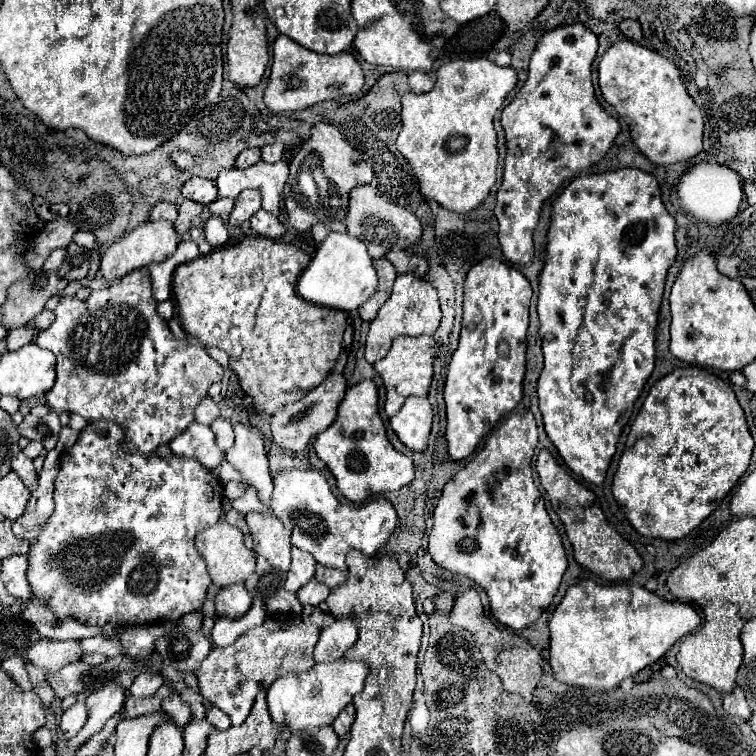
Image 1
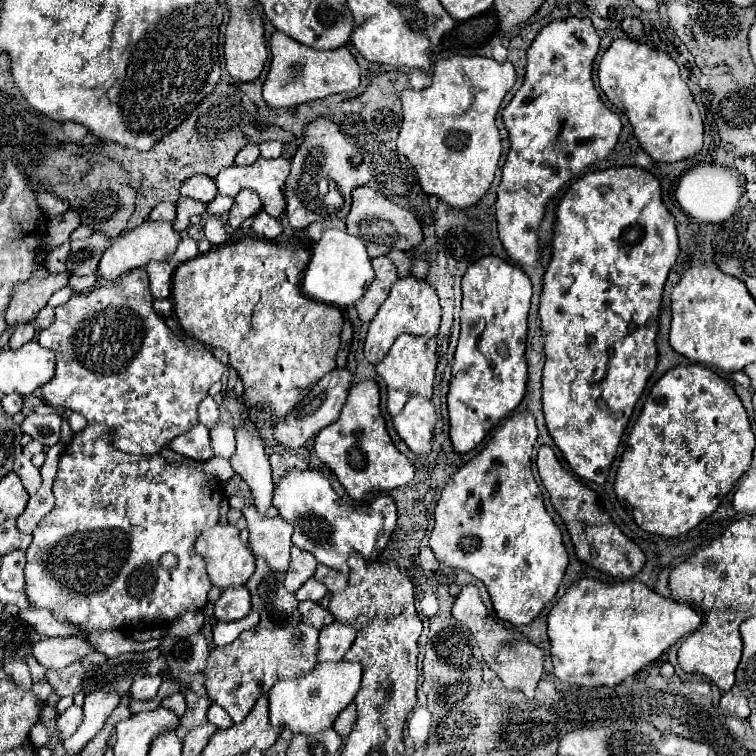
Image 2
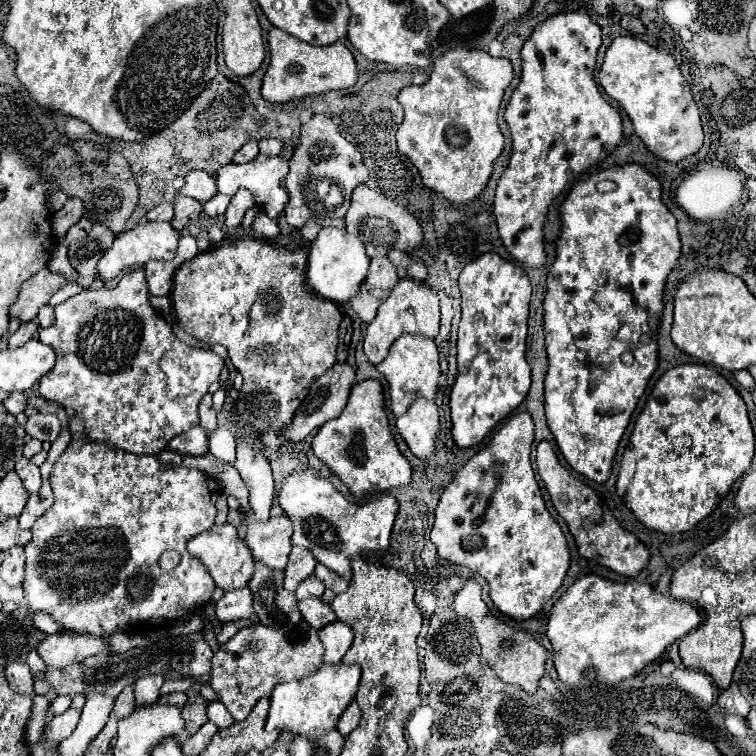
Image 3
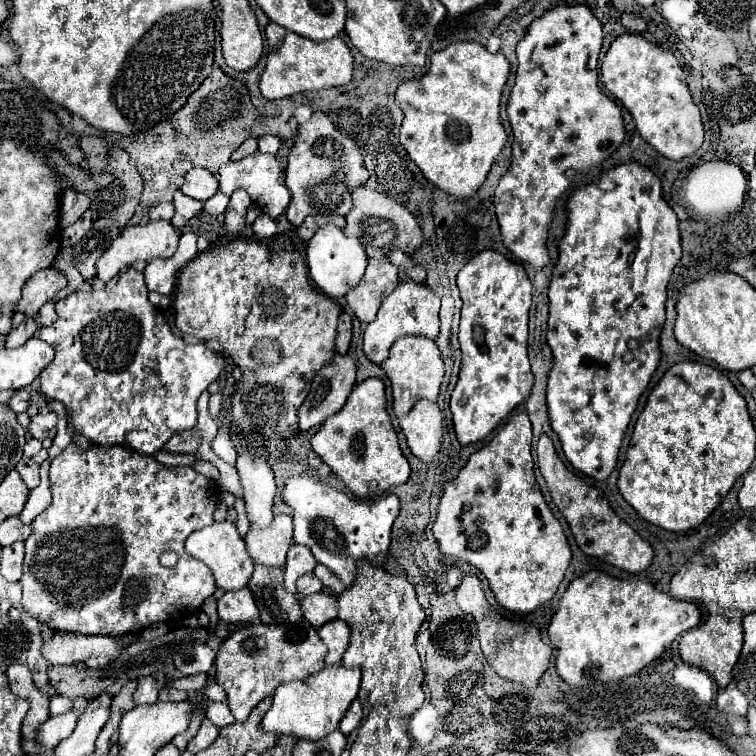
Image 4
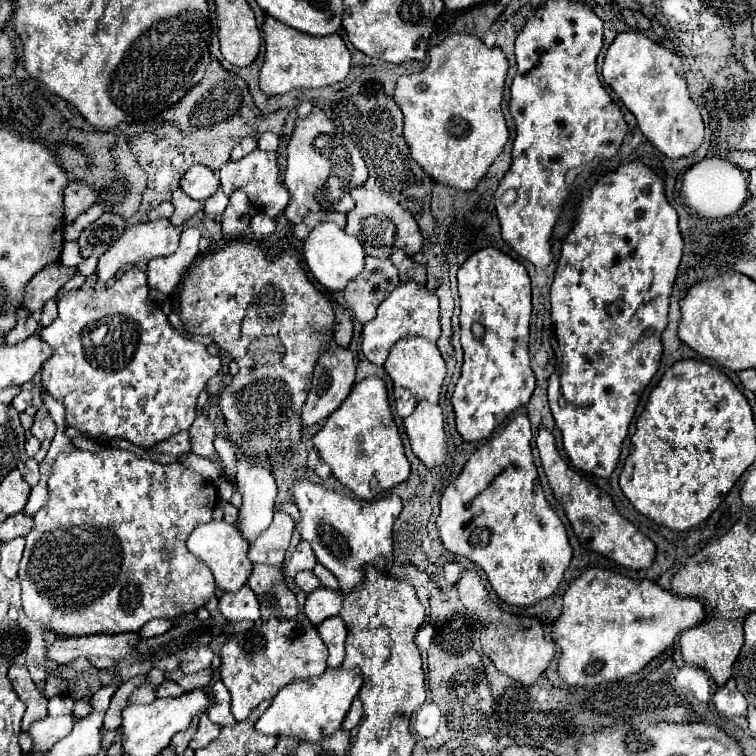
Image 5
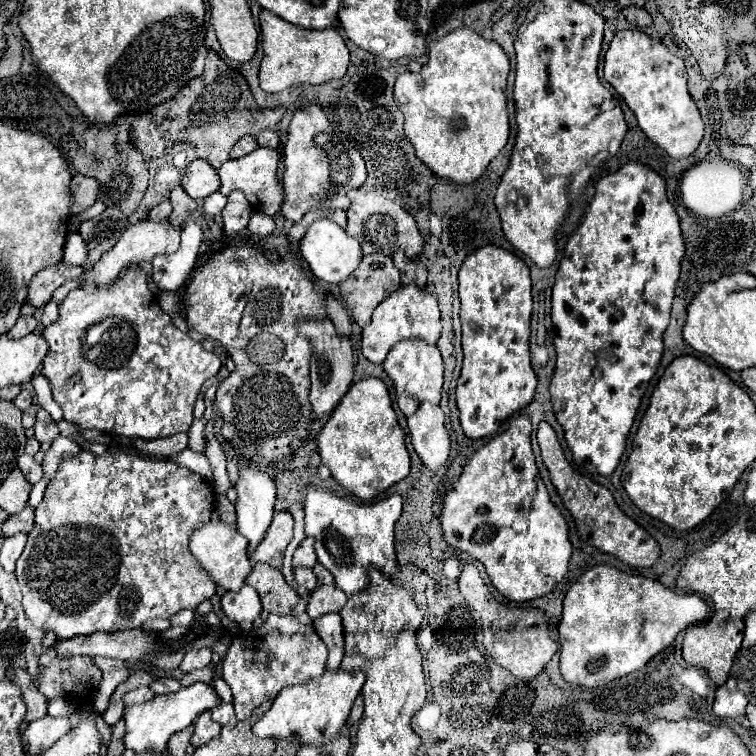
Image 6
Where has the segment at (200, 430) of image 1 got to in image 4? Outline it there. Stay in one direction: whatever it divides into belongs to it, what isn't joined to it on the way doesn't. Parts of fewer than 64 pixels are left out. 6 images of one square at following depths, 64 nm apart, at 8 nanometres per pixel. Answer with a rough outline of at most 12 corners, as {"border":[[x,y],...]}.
{"border":[[194,430],[172,436],[164,444],[170,454],[194,454],[200,438]]}

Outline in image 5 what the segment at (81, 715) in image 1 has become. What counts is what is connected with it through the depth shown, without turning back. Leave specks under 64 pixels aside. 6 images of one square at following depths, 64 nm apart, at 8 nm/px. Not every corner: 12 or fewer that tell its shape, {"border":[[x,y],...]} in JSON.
{"border":[[46,716],[30,726],[32,752],[48,752],[72,732],[72,716]]}

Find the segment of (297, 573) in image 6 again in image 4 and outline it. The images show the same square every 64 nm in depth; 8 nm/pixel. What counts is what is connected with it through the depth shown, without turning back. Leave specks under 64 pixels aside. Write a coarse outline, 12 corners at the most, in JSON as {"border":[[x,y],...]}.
{"border":[[312,574],[300,576],[296,582],[300,594],[320,592],[322,584]]}

